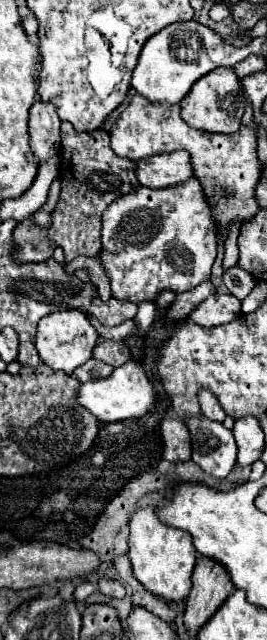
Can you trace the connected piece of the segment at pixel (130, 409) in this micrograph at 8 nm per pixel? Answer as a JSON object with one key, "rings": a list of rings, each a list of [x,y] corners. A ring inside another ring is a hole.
{"rings":[[[129,361],[123,367],[117,367],[107,379],[79,383],[75,401],[91,411],[99,421],[111,423],[117,419],[133,419],[137,415],[145,415],[145,411],[149,411],[149,407],[153,407],[155,403],[155,389],[147,379],[143,367],[137,361]]]}

